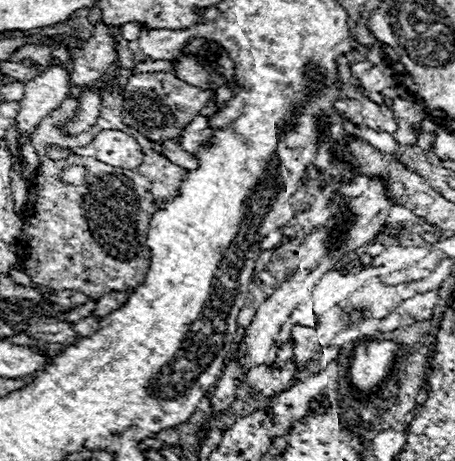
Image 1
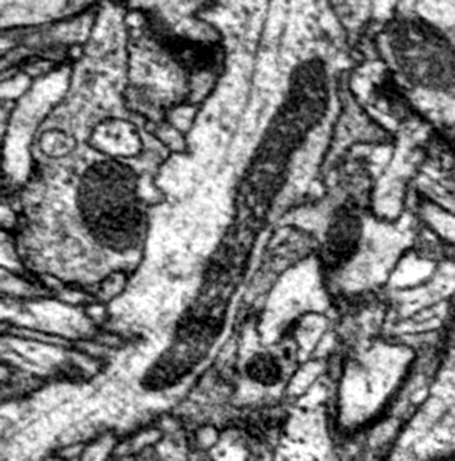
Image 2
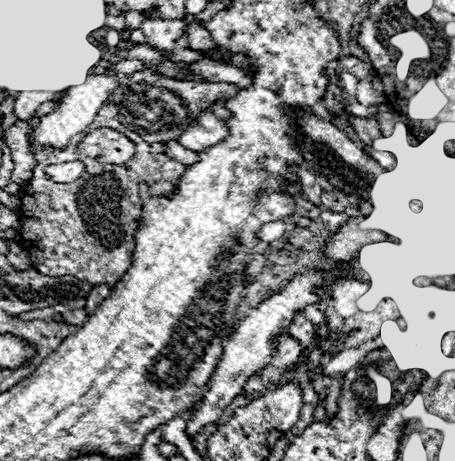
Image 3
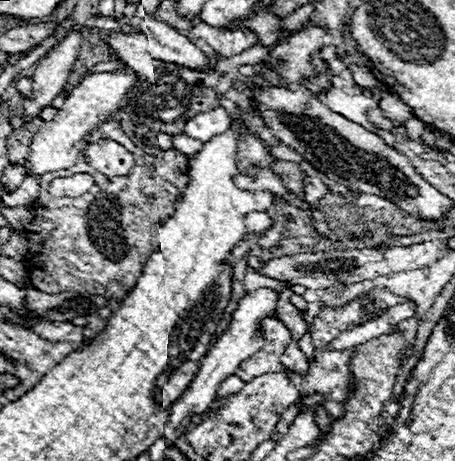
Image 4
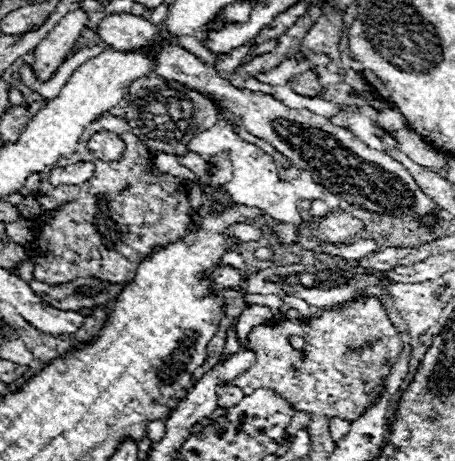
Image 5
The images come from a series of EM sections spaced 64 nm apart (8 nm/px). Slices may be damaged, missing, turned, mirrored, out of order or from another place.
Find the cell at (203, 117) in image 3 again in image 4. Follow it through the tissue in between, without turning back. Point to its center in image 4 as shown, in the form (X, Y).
(204, 126)

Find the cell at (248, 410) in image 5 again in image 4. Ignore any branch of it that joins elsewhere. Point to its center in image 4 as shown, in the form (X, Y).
(225, 439)

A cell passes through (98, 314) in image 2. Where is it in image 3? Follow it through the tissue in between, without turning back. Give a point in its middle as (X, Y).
(77, 318)

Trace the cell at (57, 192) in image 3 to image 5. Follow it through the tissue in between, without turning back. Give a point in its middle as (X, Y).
(103, 229)

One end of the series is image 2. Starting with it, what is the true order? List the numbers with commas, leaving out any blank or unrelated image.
2, 1, 3, 4, 5

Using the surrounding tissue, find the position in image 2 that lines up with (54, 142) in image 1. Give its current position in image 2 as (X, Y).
(52, 137)

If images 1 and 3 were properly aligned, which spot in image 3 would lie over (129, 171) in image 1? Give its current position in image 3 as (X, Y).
(121, 164)

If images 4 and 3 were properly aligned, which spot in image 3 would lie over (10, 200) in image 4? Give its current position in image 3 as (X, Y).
(5, 187)

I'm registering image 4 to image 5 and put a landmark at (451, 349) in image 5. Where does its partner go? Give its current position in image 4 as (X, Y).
(450, 336)

